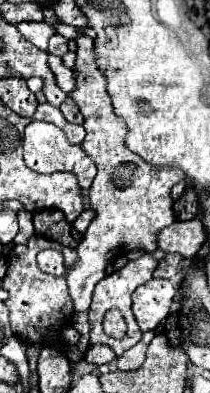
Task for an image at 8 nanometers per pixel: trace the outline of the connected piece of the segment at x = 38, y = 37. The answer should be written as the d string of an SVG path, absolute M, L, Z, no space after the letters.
M22 22L18 30L20 34L24 34L24 38L28 38L40 50L48 50L48 40L56 34L56 30L46 22Z

